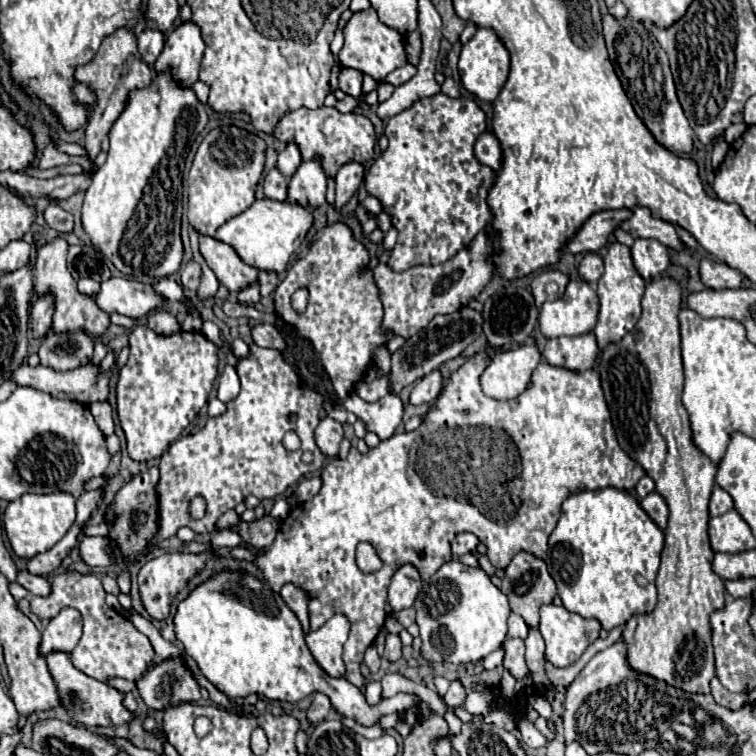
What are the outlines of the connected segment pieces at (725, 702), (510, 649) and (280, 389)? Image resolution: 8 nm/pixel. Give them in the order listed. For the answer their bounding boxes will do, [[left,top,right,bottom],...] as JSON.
[[712,678,746,710],[504,638,528,680],[158,344,328,542]]

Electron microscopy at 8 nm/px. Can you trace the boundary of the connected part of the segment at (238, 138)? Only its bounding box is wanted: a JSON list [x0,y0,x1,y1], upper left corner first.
[188,126,266,236]

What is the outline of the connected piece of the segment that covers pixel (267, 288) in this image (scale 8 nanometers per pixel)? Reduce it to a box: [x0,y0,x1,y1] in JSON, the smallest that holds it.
[258,272,278,298]

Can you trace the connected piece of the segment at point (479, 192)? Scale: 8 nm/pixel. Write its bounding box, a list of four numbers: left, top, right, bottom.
[366,94,496,272]

